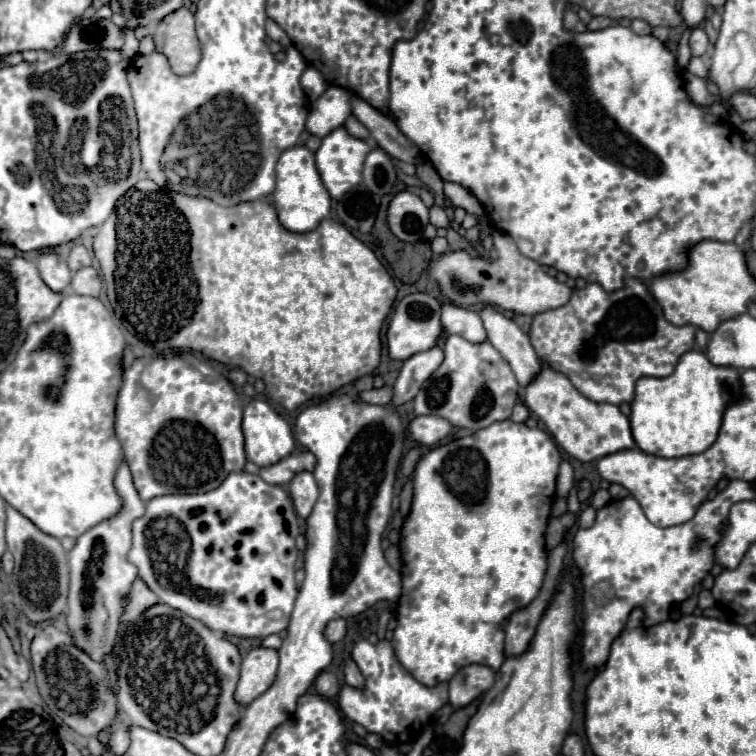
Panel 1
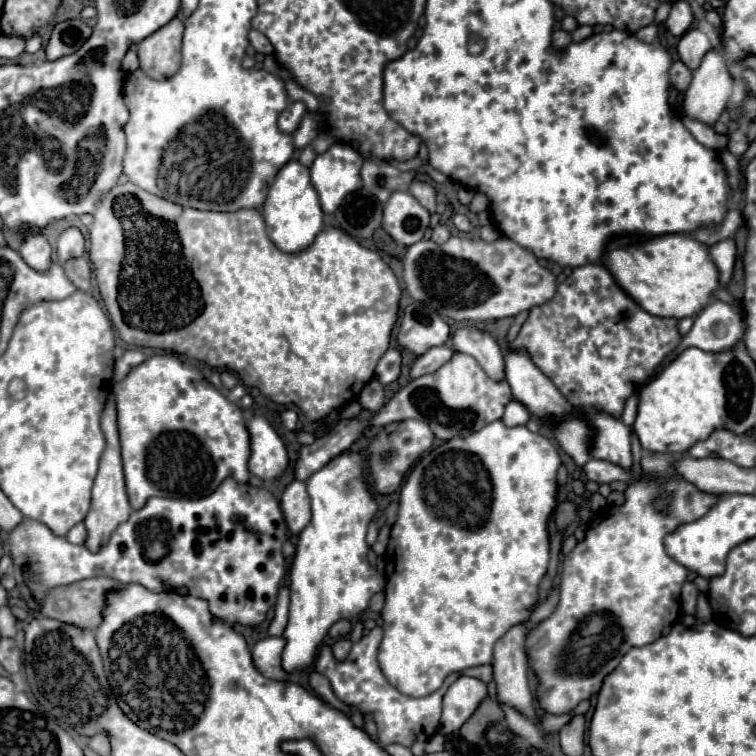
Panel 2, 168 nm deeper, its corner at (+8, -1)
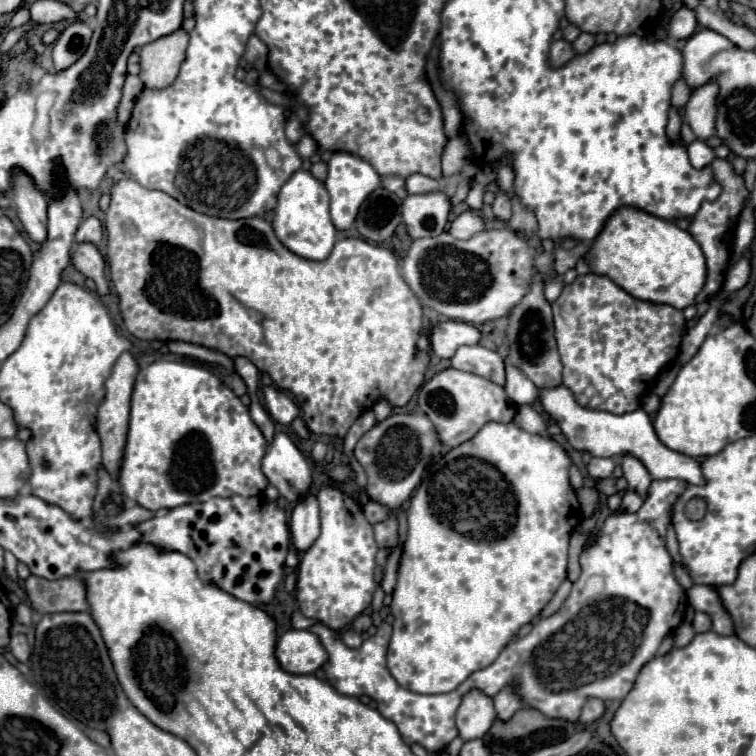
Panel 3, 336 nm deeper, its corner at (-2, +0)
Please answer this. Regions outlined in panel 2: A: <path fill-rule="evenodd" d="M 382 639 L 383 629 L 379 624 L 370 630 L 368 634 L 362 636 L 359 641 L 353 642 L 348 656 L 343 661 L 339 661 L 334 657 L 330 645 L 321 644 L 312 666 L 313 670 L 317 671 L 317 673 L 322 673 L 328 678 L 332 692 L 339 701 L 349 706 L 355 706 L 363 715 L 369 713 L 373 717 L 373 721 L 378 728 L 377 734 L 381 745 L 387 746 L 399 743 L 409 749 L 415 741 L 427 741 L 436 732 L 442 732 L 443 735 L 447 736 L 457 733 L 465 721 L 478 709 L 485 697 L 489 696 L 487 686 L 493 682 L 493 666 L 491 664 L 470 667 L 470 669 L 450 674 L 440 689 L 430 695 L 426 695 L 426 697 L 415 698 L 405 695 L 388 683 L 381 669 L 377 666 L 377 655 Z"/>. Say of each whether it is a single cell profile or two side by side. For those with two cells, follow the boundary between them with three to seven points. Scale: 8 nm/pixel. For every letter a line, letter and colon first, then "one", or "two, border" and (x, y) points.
A: two, border (487, 685), (479, 678), (466, 675), (460, 676), (443, 694), (439, 731)

